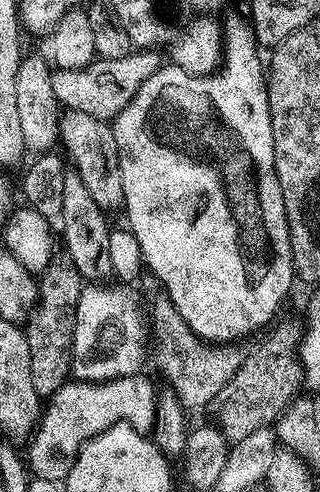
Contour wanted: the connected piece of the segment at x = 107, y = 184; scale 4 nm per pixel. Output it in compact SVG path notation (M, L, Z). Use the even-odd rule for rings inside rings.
M68 111L61 120L61 144L71 154L74 167L80 174L87 190L99 207L106 212L117 211L124 205L123 174L119 165L119 148L112 125L91 114Z

